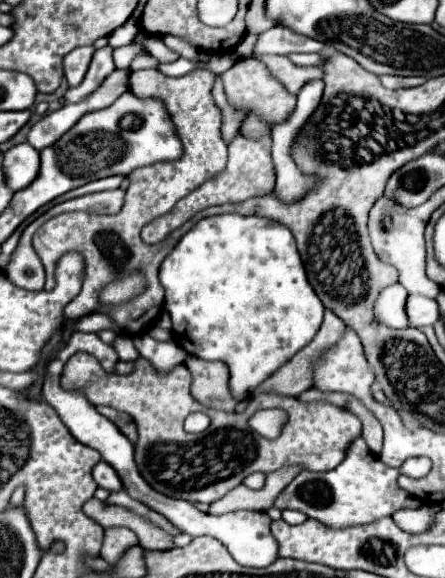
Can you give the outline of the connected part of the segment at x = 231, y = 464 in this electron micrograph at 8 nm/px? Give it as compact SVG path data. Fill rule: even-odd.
M78 353L64 367L62 389L86 395L86 399L96 407L108 405L132 415L138 427L134 457L140 475L158 493L190 503L212 503L240 485L242 479L254 471L270 473L284 465L301 465L305 470L314 472L334 469L344 459L350 443L360 437L360 421L346 409L332 407L330 403L306 405L294 397L262 393L268 395L268 405L288 411L288 423L284 425L280 437L270 441L254 433L248 425L248 419L255 413L254 404L260 404L259 396L250 399L243 413L208 409L190 397L190 373L186 373L184 365L178 365L178 369L174 369L174 373L166 373L166 377L158 377L158 373L154 373L142 357L134 361L132 373L116 375L104 371L92 355ZM192 411L202 411L210 417L208 433L192 435L184 431L184 419Z

